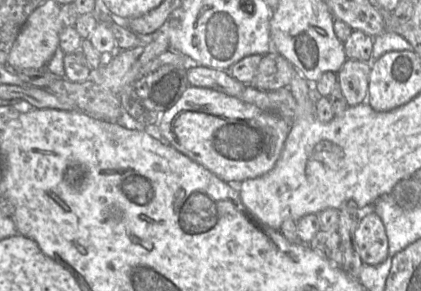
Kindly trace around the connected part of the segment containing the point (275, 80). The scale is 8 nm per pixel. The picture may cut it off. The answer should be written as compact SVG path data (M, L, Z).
M270 51L262 57L251 85L259 90L289 87L295 70L277 51Z

